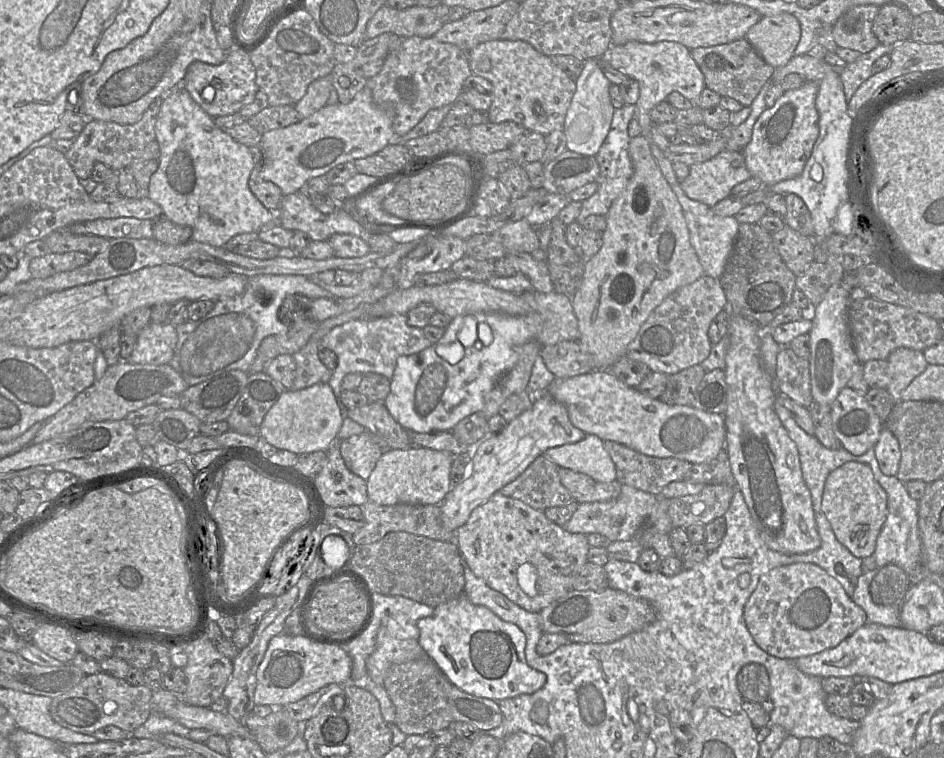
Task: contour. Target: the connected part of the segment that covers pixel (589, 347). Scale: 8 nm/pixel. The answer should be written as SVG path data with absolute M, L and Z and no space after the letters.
M643 135L631 138L628 151L633 165L632 176L610 206L606 215L606 228L602 232L601 248L585 260L582 283L571 298L578 321L578 342L594 358L598 370L607 370L625 354L642 324L666 297L705 275L690 242L682 207L652 155L650 139Z

